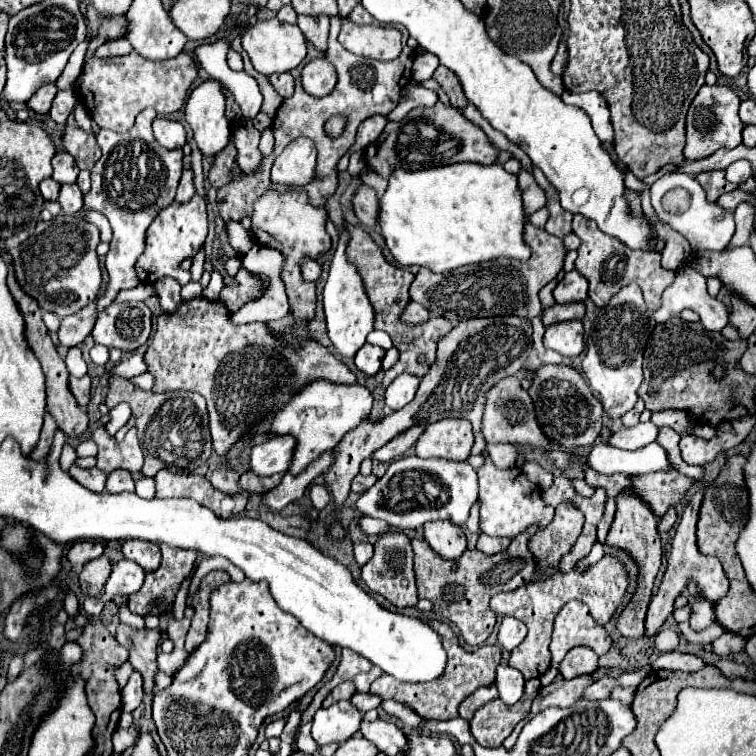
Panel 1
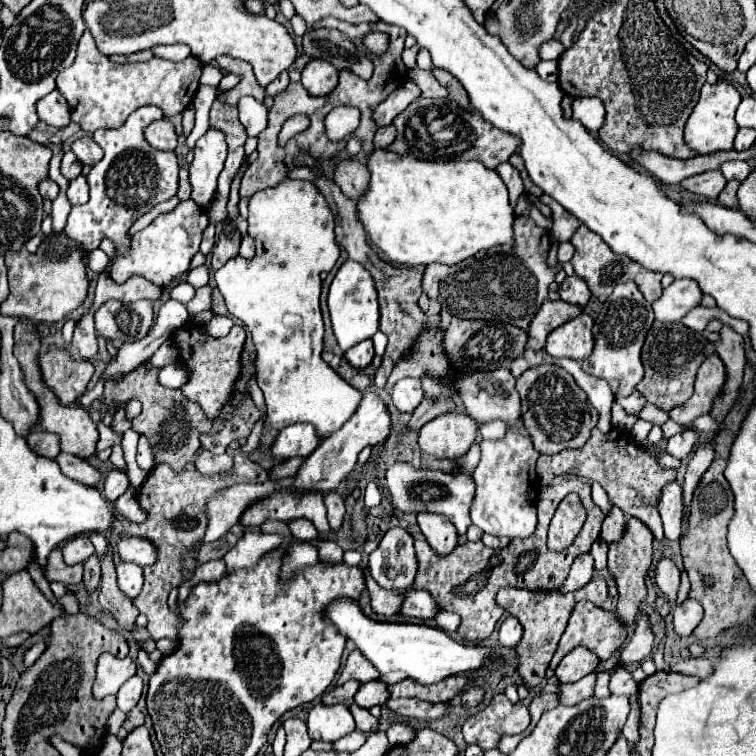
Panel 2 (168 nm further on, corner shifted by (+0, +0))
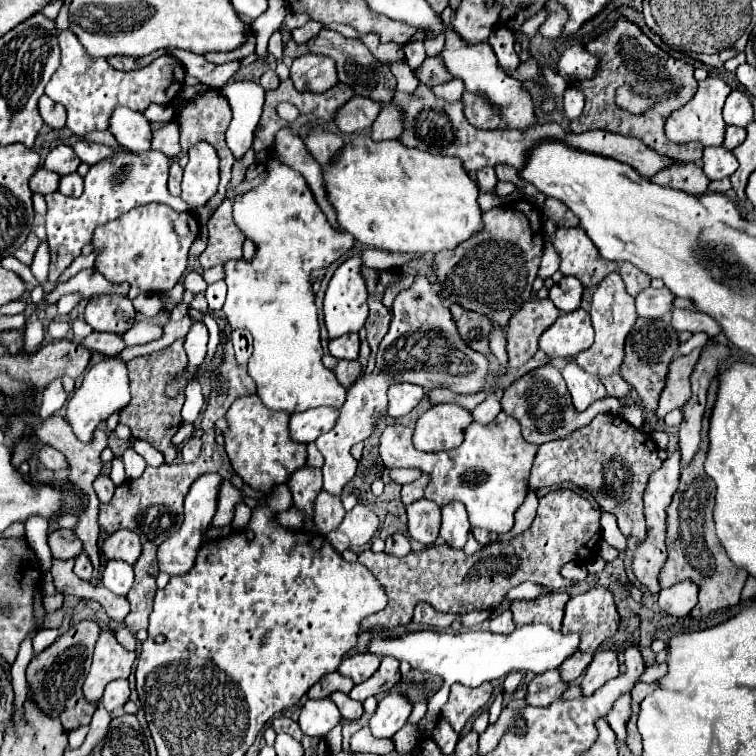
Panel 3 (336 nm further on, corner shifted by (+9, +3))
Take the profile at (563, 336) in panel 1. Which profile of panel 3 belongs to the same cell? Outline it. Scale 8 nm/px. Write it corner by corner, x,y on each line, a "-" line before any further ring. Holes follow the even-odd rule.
584,309
562,313
540,337
540,349
556,357
576,357
594,343
590,315

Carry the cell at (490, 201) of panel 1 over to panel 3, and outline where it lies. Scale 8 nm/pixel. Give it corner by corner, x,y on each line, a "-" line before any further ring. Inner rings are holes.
356,135
352,137
330,161
328,167
322,169
324,175
324,187
326,187
326,197
330,201
330,205
336,211
338,217
338,225
348,231
350,235
354,235
356,241
360,241
362,245
374,247
374,249
384,249
384,251
400,251
400,253
438,253
444,249
452,249
458,243
462,243
464,239
468,239
470,235
474,235
476,231
480,231
480,207
478,207
478,185
476,181
464,171
460,159
456,157
442,157
442,155
432,155
428,151
420,151
420,149
408,149
406,145
402,145
400,141
374,141
368,135

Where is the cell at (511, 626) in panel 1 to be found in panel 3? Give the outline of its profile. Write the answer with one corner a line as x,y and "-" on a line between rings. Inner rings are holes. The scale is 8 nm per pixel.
504,609
490,619
490,631
492,633
508,633
512,629
514,629
514,621
512,621
510,609

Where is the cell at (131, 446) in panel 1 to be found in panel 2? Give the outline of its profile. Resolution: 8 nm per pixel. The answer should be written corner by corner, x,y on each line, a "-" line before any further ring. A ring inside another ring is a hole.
145,436
139,438
139,448
137,448
137,464
139,468
143,468
145,472
149,472
153,468
153,454
149,450
149,442

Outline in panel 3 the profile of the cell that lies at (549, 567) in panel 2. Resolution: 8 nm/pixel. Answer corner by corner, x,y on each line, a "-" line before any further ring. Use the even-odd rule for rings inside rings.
556,489
540,499
538,515
530,529
522,535
484,547
484,551
468,557
464,551
454,551
446,543
436,543
424,551
412,551
406,557
392,557
384,553
372,553
364,549
358,561
366,565
376,579
388,591
388,605
364,619
362,629
372,631
376,627
392,629
398,625
408,625
414,617
414,607
418,603
428,603
442,613
468,613
478,609
496,609
500,597
504,597
512,587
532,581
550,591
558,589
560,567
568,561
586,561
588,553
598,551
602,539
600,513
574,491

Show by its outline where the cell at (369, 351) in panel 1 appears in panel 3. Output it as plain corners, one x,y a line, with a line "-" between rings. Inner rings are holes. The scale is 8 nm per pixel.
348,333
348,335
342,335
342,337
330,339
328,349
336,359
356,359
356,357
350,357
350,355
358,355
358,345
360,345
358,333

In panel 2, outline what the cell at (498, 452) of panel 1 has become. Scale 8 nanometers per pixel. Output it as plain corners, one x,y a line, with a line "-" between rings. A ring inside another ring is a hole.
493,420
493,422
485,424
485,426
481,426
479,432
481,432
481,436
483,436
485,440
499,440
499,438
505,438
507,426
505,426
505,422
501,422
501,420

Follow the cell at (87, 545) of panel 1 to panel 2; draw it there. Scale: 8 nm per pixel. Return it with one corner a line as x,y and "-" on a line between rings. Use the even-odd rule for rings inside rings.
77,536
73,540
67,540
63,546
63,560
67,564
77,564
77,562
85,562
89,556
95,554
95,548
89,540
89,536

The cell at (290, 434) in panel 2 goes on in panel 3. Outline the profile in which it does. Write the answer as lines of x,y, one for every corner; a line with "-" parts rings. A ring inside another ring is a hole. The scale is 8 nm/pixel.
316,407
302,411
300,415
292,415
290,419
290,437
296,443
312,443
322,433
330,431
336,425
338,409
334,407

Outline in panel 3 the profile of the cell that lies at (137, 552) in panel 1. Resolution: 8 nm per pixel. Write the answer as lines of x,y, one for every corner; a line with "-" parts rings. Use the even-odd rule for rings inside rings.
120,529
112,535
108,535
102,543
102,553
106,559
122,559
126,563
134,563
140,557
140,539
136,533
128,529

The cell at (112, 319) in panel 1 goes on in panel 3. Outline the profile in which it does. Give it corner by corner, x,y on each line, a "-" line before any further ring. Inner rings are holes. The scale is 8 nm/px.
96,295
88,299
84,317
94,331
126,333
134,325
134,307
126,295

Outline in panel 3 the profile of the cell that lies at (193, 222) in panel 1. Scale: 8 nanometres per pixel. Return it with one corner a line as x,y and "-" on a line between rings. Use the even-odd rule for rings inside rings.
158,203
136,207
116,221
96,227
92,237
94,251
98,251
94,267
110,283
130,283
128,299
140,293
170,291
186,271
188,249
198,237
198,231
200,225
192,213
176,213

